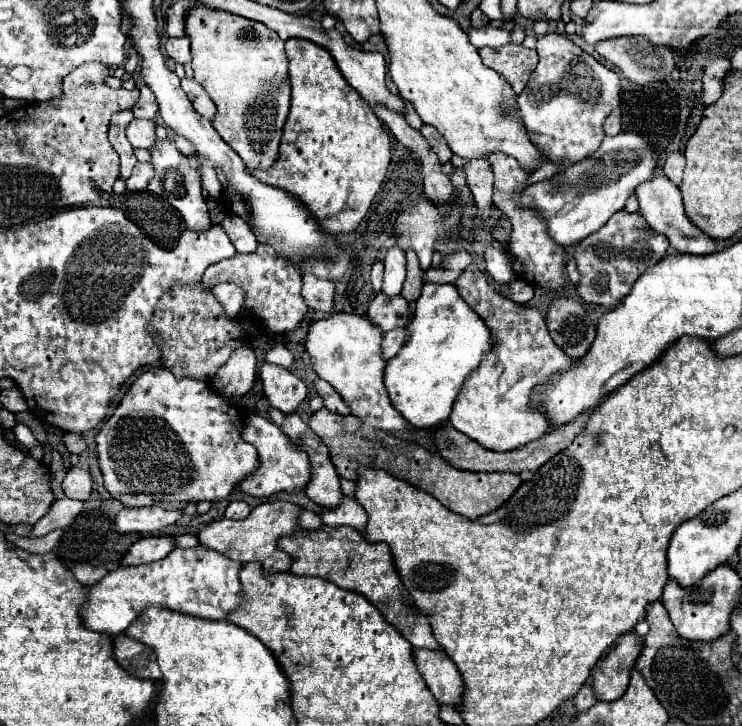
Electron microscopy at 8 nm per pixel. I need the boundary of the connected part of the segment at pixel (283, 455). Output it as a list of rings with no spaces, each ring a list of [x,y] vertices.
[[[249,414],[245,418],[245,428],[243,428],[241,436],[245,442],[249,442],[257,448],[259,466],[251,476],[247,476],[247,480],[241,480],[241,484],[237,484],[237,490],[241,490],[243,494],[249,494],[249,496],[267,498],[277,492],[299,492],[305,488],[305,484],[309,482],[309,476],[311,476],[307,454],[297,450],[293,444],[289,444],[287,436],[281,432],[281,428],[277,424],[269,422],[267,418],[261,418],[257,414]]]

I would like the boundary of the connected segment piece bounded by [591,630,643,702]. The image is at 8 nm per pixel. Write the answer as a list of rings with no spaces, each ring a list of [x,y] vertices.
[[[631,630],[631,632],[623,634],[623,636],[619,636],[615,644],[617,644],[617,646],[611,648],[611,650],[595,664],[595,668],[591,670],[591,684],[593,684],[595,696],[597,696],[597,700],[603,700],[603,702],[617,700],[617,698],[621,698],[621,696],[625,694],[625,688],[629,686],[629,676],[627,676],[627,672],[631,672],[635,660],[637,660],[639,654],[641,654],[643,638],[639,638],[639,636],[635,634],[635,630]]]

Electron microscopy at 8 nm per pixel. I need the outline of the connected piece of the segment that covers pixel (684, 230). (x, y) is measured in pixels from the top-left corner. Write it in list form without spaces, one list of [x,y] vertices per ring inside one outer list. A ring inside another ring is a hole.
[[[655,170],[655,176],[649,180],[649,182],[643,182],[639,188],[637,188],[637,200],[639,200],[639,212],[643,214],[643,218],[647,220],[647,224],[665,234],[671,242],[671,246],[677,250],[677,252],[685,252],[685,254],[713,254],[717,252],[721,246],[719,242],[715,242],[713,238],[705,236],[685,214],[683,210],[683,202],[681,202],[681,192],[677,186],[673,186],[669,182],[669,178],[661,172],[661,170]]]

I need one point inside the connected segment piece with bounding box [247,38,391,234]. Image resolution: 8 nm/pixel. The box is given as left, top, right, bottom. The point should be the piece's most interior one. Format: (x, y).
(334, 152)

